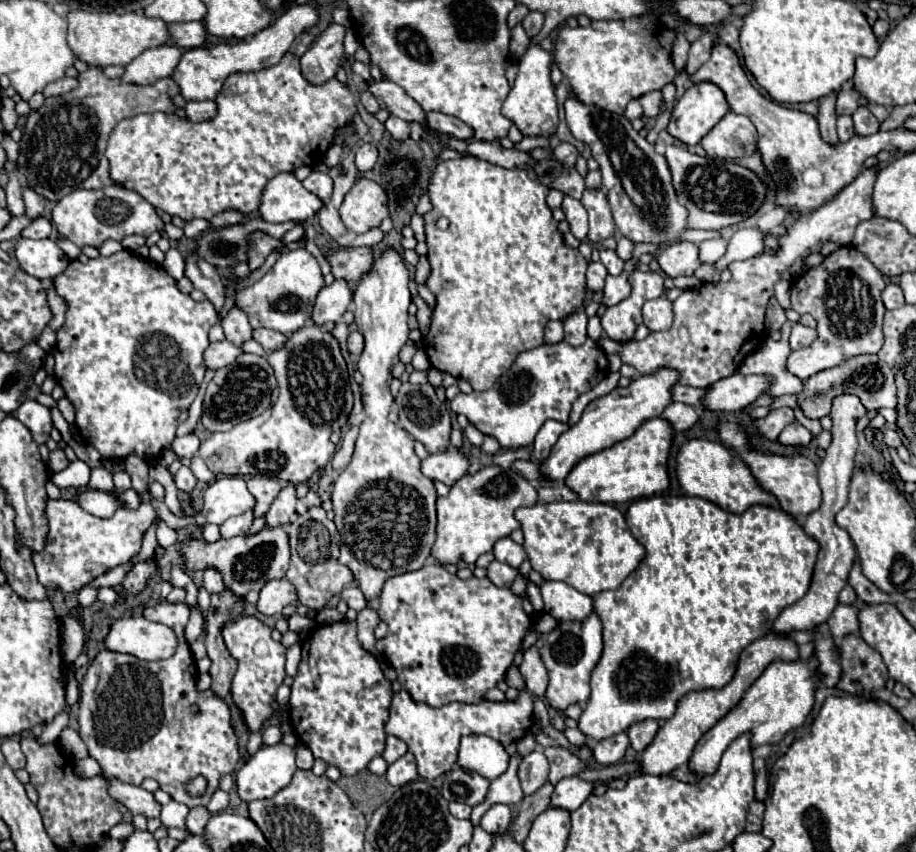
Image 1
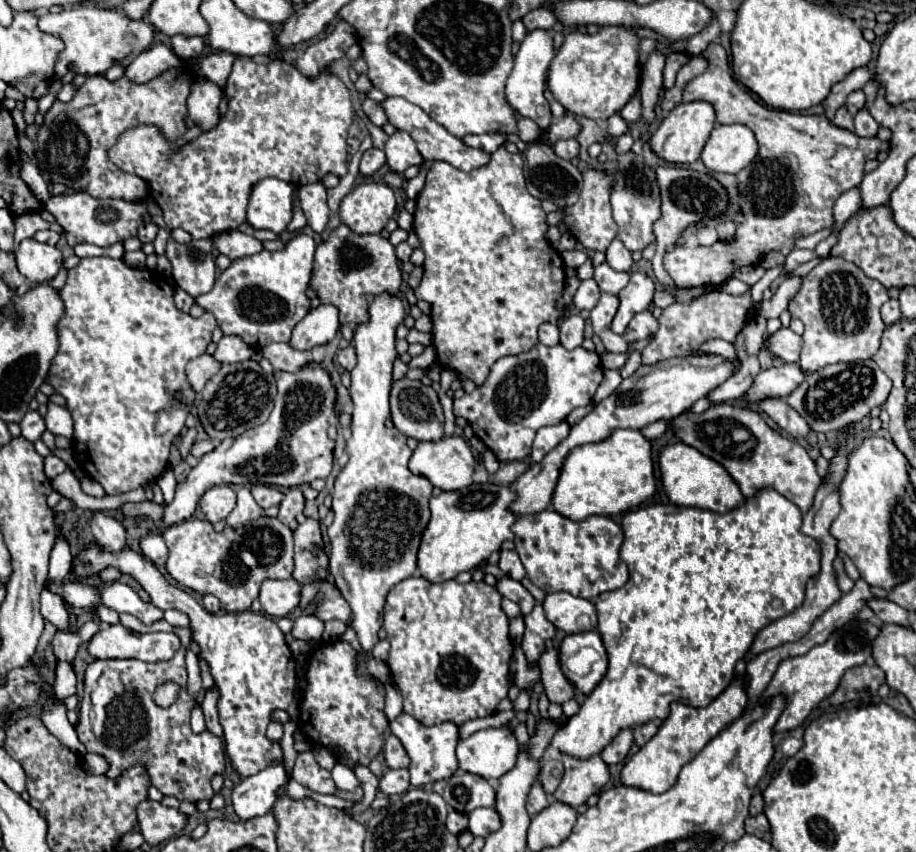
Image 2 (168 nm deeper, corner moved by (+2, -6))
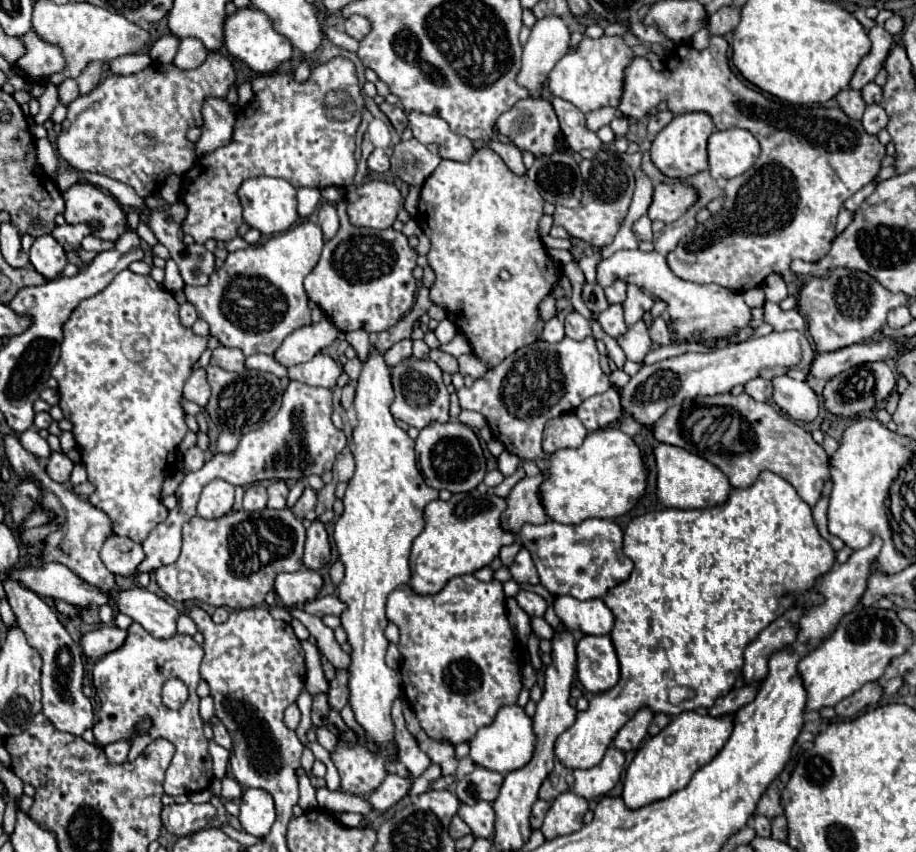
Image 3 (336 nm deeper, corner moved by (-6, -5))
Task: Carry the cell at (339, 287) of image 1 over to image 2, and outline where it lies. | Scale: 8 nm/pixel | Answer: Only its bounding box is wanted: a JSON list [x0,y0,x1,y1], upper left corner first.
[289,304,339,350]

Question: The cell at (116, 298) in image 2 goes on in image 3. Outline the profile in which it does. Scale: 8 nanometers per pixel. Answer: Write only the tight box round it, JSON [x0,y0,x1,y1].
[51,269,209,543]

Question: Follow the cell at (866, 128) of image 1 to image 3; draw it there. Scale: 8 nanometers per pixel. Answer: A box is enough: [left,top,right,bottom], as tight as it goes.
[861,103,889,135]

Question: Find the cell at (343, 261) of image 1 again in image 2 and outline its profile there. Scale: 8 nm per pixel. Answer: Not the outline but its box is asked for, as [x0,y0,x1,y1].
[311,224,401,324]

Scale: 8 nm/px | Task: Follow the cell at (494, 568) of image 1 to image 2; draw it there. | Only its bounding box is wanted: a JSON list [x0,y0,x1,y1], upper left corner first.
[495,576,535,616]

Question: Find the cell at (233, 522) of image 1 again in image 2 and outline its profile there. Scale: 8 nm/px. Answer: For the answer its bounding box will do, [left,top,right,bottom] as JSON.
[227,488,261,530]

